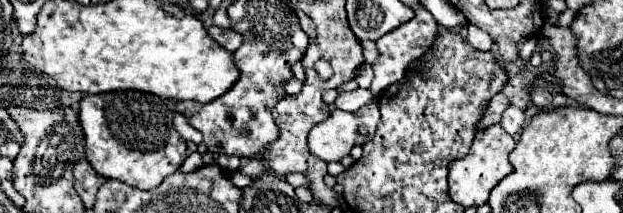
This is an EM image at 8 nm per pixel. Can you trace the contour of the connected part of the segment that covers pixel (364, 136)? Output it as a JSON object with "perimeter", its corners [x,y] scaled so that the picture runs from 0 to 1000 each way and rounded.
{"perimeter":[[[599,479],[599,498],[586,498],[586,516],[573,516],[573,526],[547,526],[547,516],[535,516],[531,545],[525,563],[518,563],[515,582],[506,582],[496,620],[496,704],[499,723],[506,723],[509,742],[522,751],[522,761],[538,761],[547,751],[554,732],[560,732],[563,695],[570,676],[583,676],[592,648],[599,648],[599,610],[608,582],[608,507]]]}

